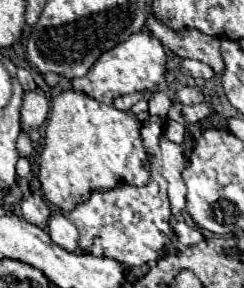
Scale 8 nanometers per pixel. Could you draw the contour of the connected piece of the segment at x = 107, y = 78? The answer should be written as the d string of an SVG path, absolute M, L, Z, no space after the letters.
M140 31L130 35L124 43L118 43L112 51L106 51L104 55L100 55L100 59L96 59L96 63L90 67L88 75L80 79L70 79L70 85L74 87L74 91L82 91L88 97L108 105L112 105L112 101L118 95L148 89L152 91L152 97L148 99L150 115L166 119L168 109L172 107L172 101L166 95L166 87L164 87L164 73L166 73L164 67L166 67L164 45L150 31Z

